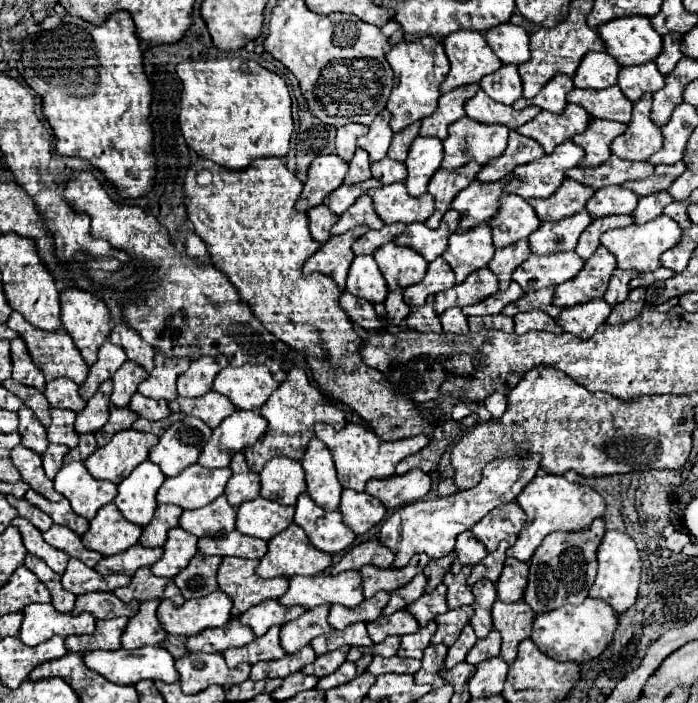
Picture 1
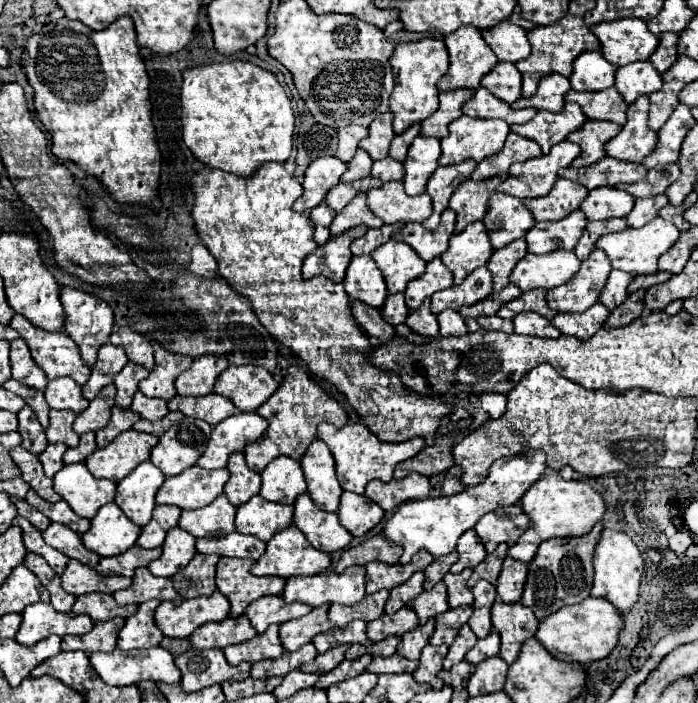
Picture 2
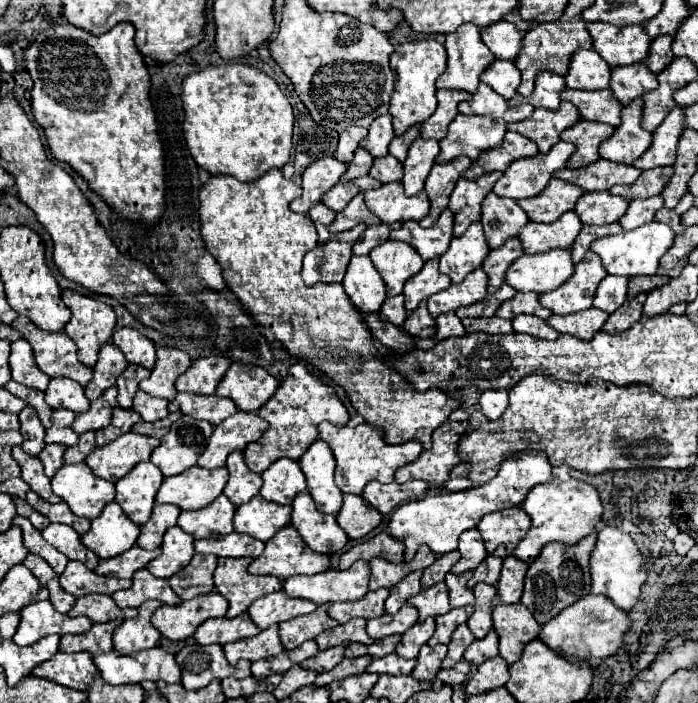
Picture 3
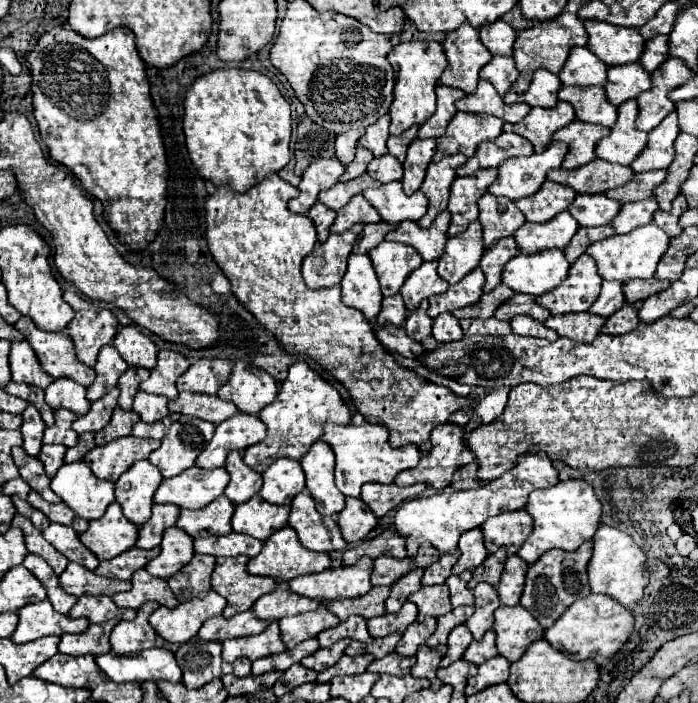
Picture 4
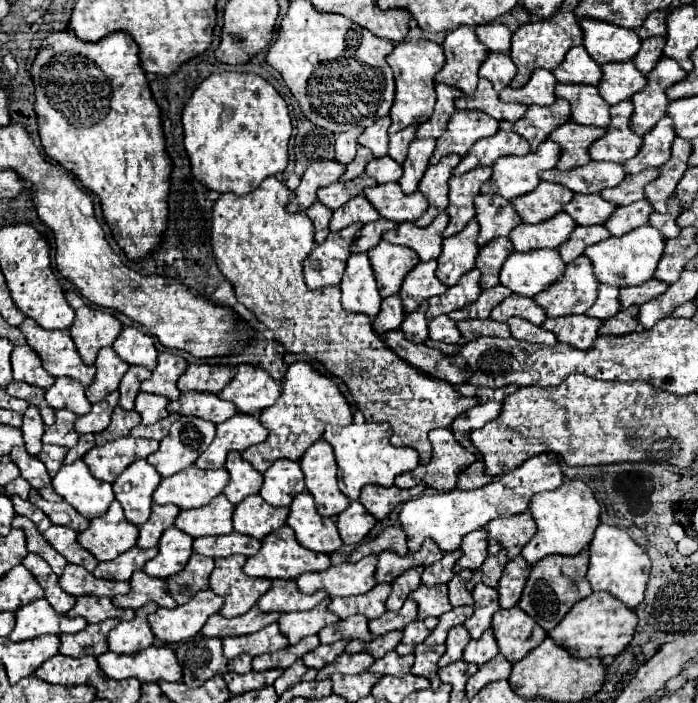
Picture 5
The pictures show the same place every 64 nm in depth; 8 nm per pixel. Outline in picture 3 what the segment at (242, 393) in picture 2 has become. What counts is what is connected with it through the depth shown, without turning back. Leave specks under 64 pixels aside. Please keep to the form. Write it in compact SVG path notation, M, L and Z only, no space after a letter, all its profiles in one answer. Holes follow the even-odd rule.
M234 362L224 380L218 384L216 396L230 398L242 412L256 412L276 392L278 380L272 378L262 366Z

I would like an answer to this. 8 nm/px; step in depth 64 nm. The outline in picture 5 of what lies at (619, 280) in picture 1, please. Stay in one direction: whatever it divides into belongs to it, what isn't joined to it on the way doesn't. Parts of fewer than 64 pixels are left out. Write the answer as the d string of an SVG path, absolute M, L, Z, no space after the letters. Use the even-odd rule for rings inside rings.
M600 284L598 298L596 298L594 306L586 312L586 316L598 318L598 320L606 320L606 318L612 318L618 310L620 310L620 304L618 304L618 288Z

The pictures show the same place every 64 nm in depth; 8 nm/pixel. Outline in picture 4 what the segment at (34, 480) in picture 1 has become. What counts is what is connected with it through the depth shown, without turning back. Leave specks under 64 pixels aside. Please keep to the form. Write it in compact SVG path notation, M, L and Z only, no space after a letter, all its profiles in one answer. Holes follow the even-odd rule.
M12 448L12 458L16 462L16 466L20 468L20 476L30 484L32 490L40 492L40 496L46 502L58 502L60 498L52 492L50 488L50 478L44 472L44 464L40 464L38 458L28 456L22 448Z

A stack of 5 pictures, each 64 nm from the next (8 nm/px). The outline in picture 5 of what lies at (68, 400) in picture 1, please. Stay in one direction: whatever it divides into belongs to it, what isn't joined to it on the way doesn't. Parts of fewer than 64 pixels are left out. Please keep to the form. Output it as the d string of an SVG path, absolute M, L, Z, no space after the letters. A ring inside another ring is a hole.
M56 378L54 386L50 390L46 390L46 402L54 410L66 408L78 416L88 414L92 408L92 404L84 396L84 386L72 378Z

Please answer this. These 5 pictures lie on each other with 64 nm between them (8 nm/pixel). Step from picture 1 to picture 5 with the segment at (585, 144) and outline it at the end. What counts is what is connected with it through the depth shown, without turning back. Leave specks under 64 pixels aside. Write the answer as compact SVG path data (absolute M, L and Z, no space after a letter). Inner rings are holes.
M566 122L558 126L548 140L556 142L560 146L560 162L556 168L560 170L572 170L576 166L584 166L590 162L588 148L594 140L598 140L606 128L596 128L596 126L582 126L576 122Z

